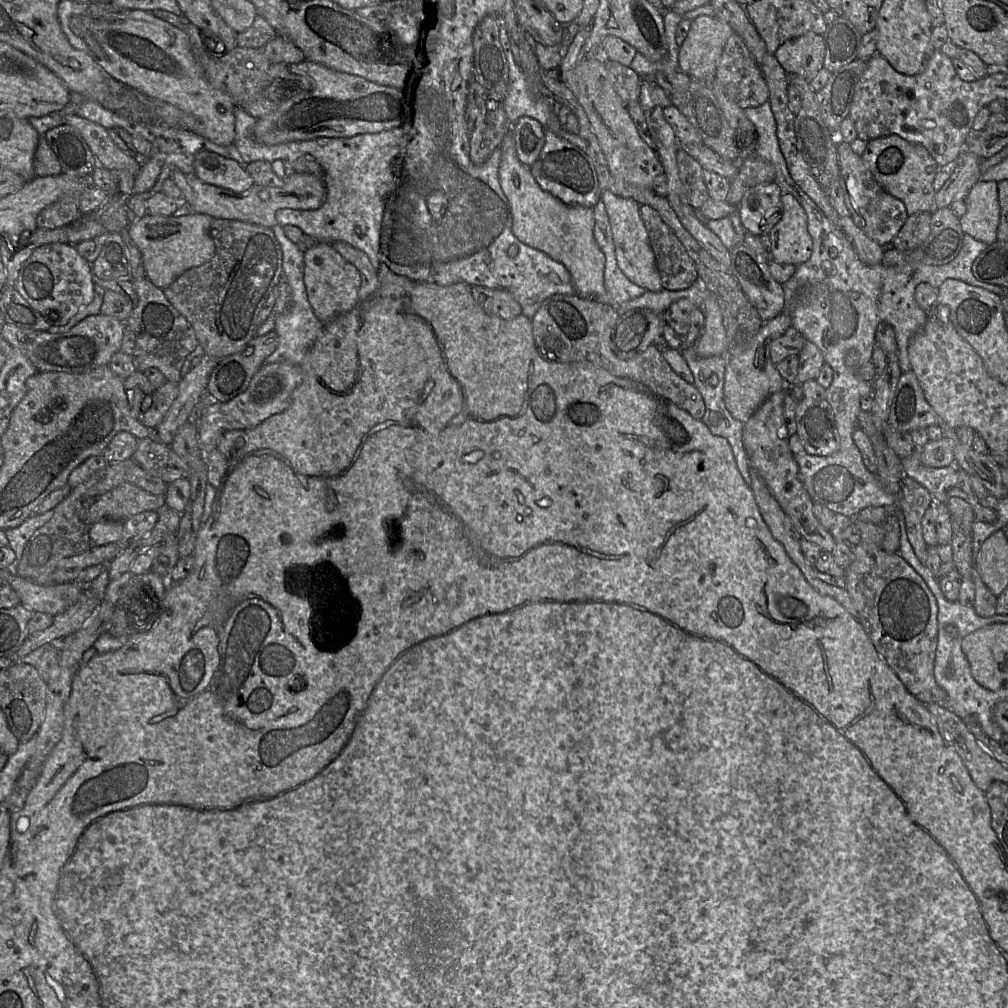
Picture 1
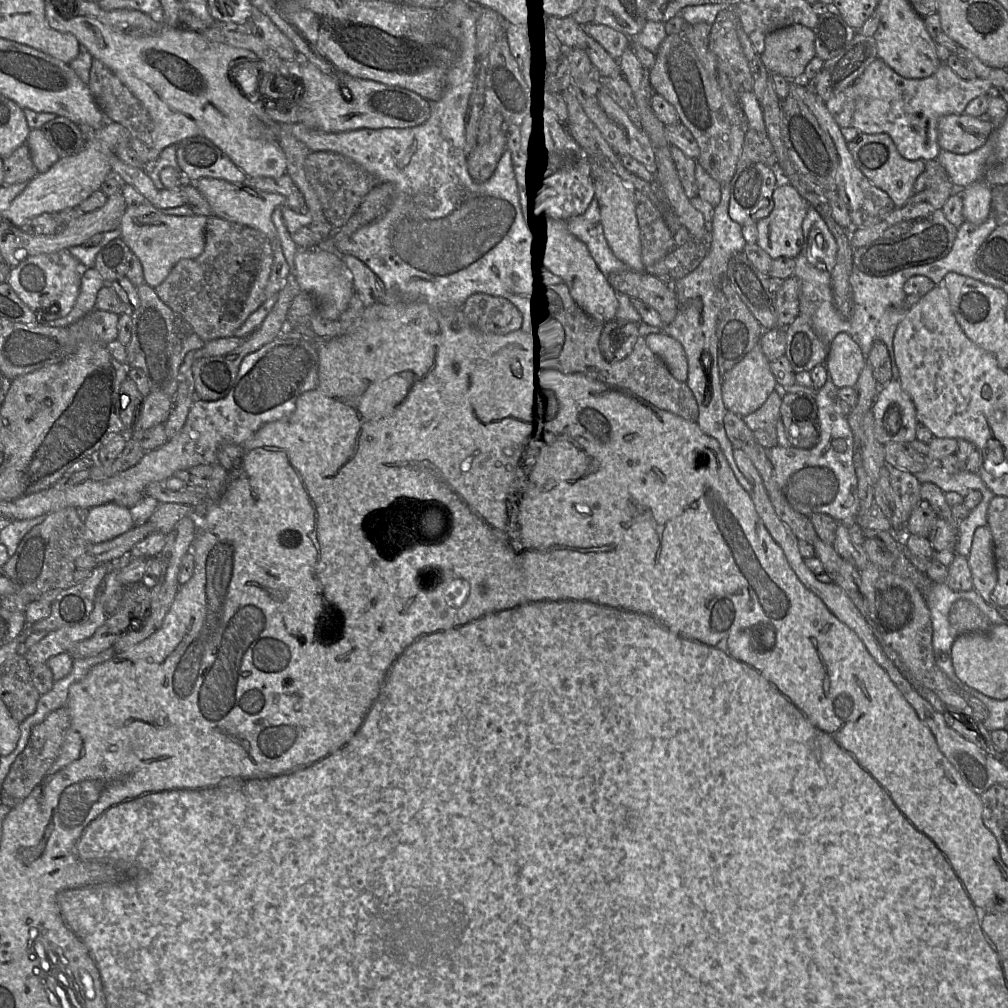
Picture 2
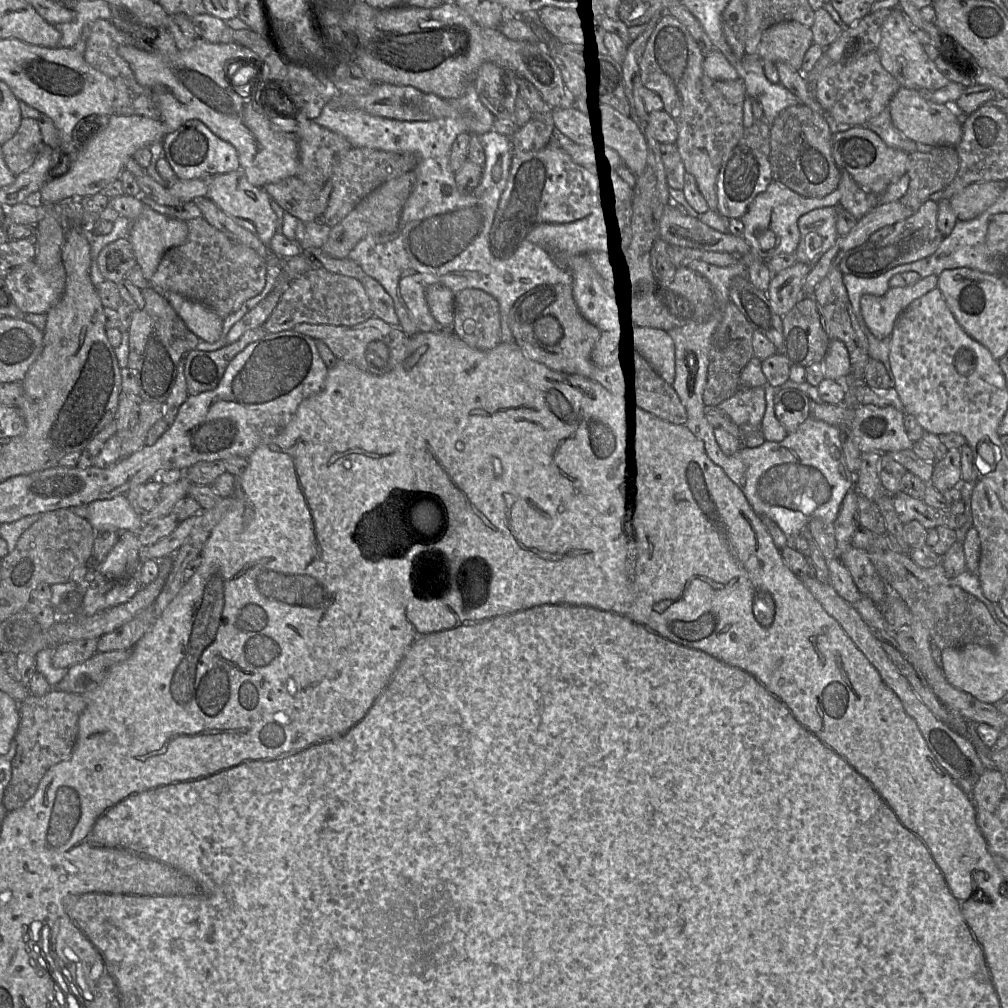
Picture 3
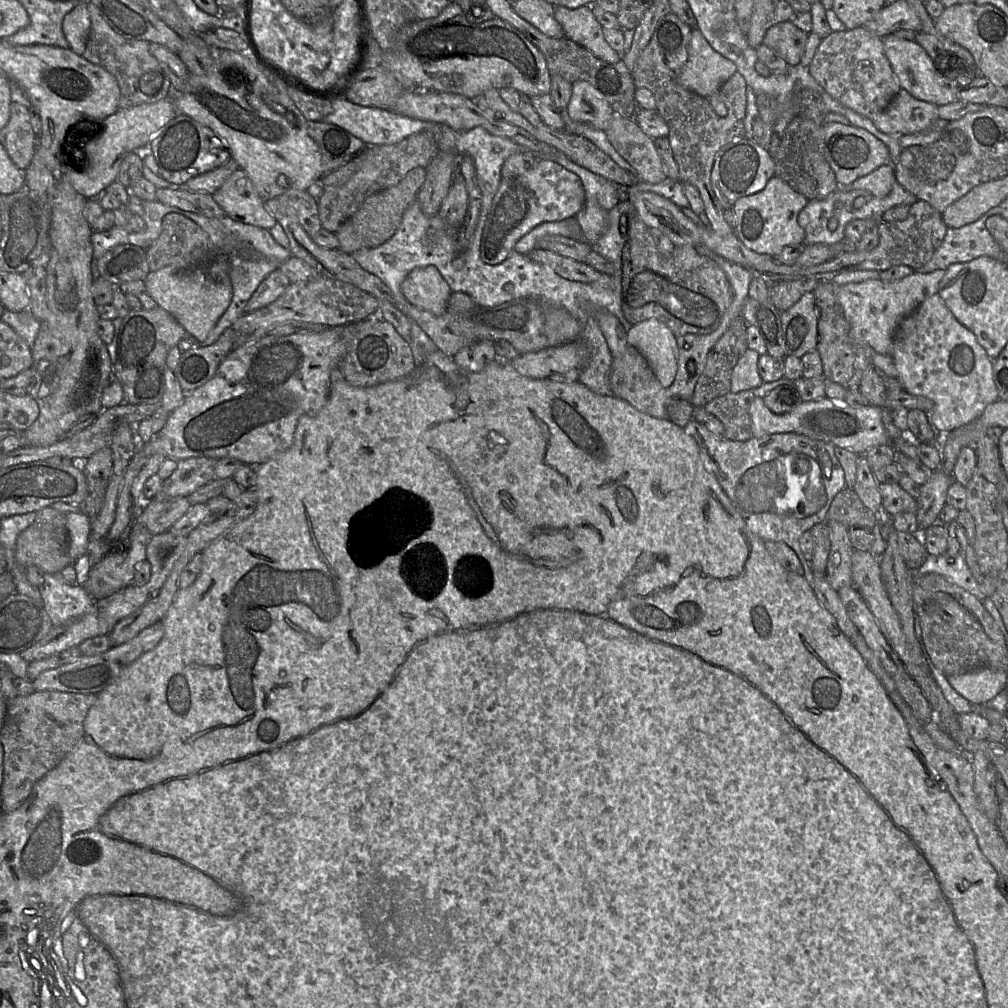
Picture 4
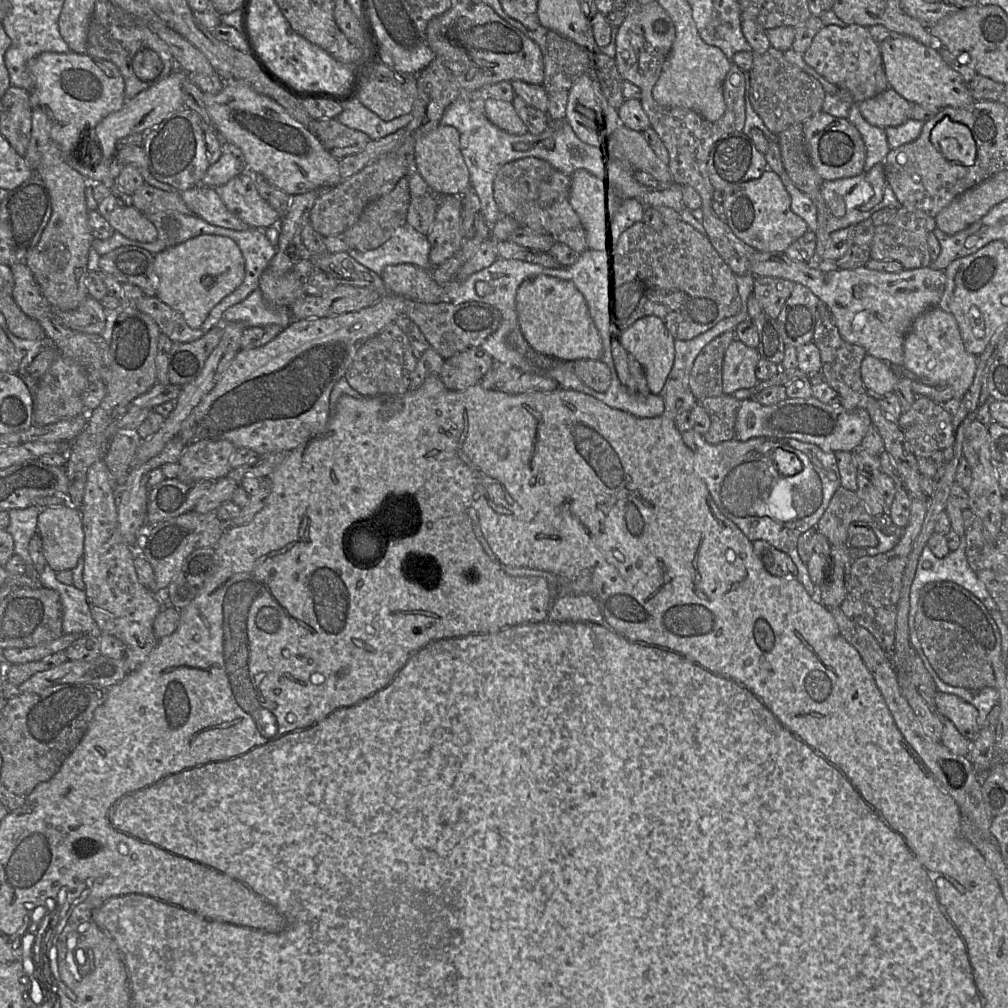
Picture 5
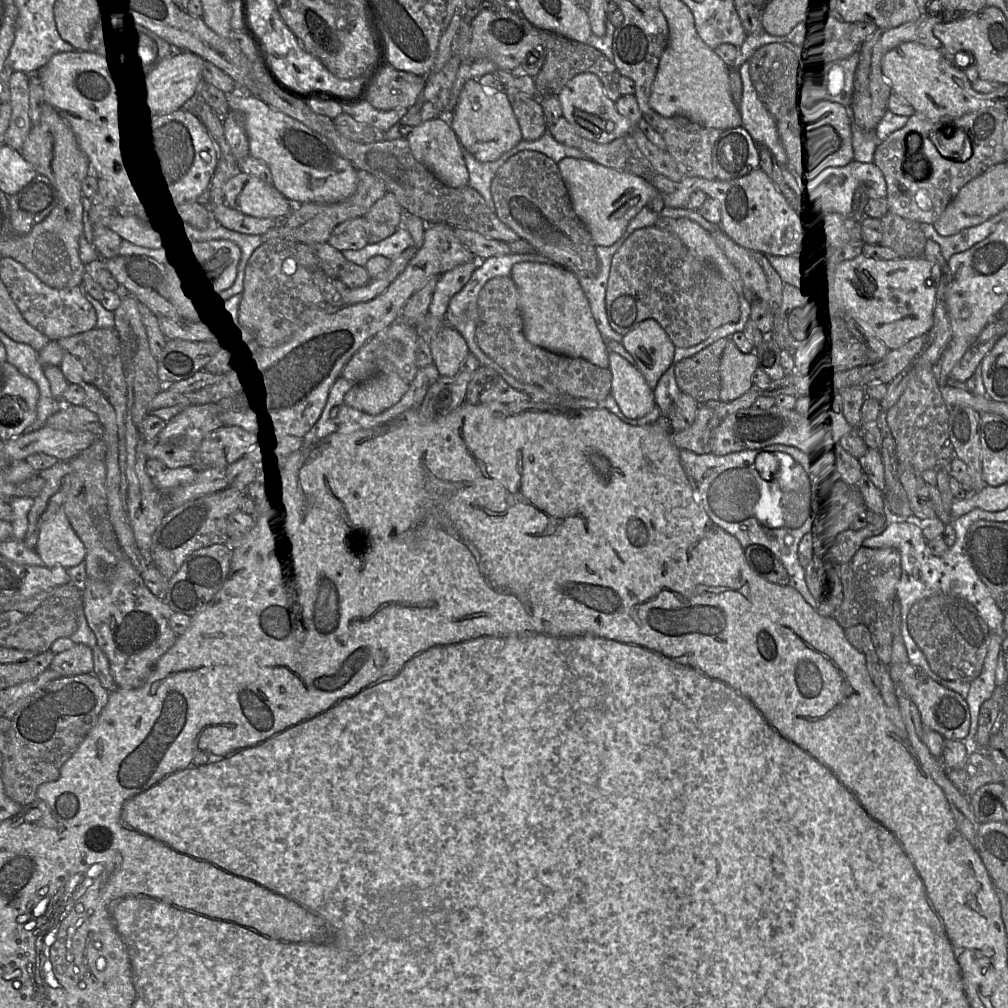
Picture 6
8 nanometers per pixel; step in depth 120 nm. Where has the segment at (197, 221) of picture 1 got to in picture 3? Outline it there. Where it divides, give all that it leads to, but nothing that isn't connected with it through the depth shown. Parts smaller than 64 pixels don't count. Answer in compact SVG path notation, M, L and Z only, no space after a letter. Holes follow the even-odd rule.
M123 195L111 198L109 207L120 216L124 216L132 221L128 240L133 247L138 266L141 268L145 279L150 281L166 251L182 245L186 241L188 236L187 222L173 219L154 211L145 205L140 197Z

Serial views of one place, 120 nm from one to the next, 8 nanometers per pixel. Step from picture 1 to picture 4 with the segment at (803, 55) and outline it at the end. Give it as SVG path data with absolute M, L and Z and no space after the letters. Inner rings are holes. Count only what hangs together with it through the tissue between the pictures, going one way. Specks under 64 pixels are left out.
M784 21L767 29L762 44L777 51L791 67L801 62L808 34L790 21Z

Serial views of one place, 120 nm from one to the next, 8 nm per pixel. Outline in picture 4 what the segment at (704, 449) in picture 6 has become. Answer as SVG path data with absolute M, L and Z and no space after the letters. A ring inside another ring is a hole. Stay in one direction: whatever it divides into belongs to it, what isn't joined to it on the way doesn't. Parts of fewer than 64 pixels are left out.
M752 390L729 392L703 407L722 422L723 437L732 441L747 441L753 438L749 408L755 397Z

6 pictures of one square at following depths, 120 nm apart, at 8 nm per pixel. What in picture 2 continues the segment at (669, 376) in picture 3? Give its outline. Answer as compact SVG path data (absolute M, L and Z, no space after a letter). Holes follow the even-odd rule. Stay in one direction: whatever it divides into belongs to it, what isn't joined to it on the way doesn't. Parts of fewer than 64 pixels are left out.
M665 332L649 334L645 340L650 350L666 364L672 376L686 383L688 362L681 343Z

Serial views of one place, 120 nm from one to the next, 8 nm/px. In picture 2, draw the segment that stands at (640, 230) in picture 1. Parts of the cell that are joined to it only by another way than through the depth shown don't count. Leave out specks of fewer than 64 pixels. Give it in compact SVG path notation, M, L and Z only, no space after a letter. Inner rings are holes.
M591 162L591 172L596 186L597 200L601 208L601 218L606 239L614 255L635 272L645 272L642 261L640 227L637 219L636 195L617 174L603 166Z

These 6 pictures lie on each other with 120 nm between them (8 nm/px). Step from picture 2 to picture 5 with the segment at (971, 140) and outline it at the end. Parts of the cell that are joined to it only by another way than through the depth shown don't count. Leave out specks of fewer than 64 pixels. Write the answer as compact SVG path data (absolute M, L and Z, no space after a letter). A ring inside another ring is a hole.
M889 87L875 97L858 103L858 108L871 125L887 128L909 120L913 104Z

